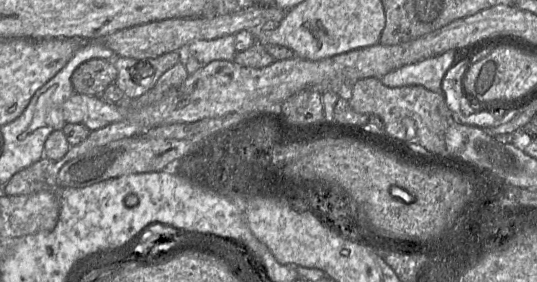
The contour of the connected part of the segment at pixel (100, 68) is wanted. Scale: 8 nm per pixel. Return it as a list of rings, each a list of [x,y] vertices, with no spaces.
[[[93,58],[80,64],[73,72],[74,91],[89,96],[100,96],[115,82],[118,71],[111,59]]]

